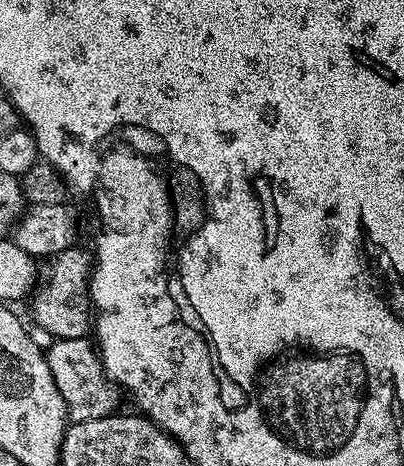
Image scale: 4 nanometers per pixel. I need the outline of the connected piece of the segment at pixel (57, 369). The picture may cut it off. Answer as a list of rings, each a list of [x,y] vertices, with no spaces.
[[[87,336],[66,337],[51,343],[52,346],[47,346],[46,358],[54,375],[54,383],[68,408],[69,422],[113,416],[117,412],[116,404],[119,403],[121,394],[118,386],[104,376],[104,365],[100,362],[97,346]]]

